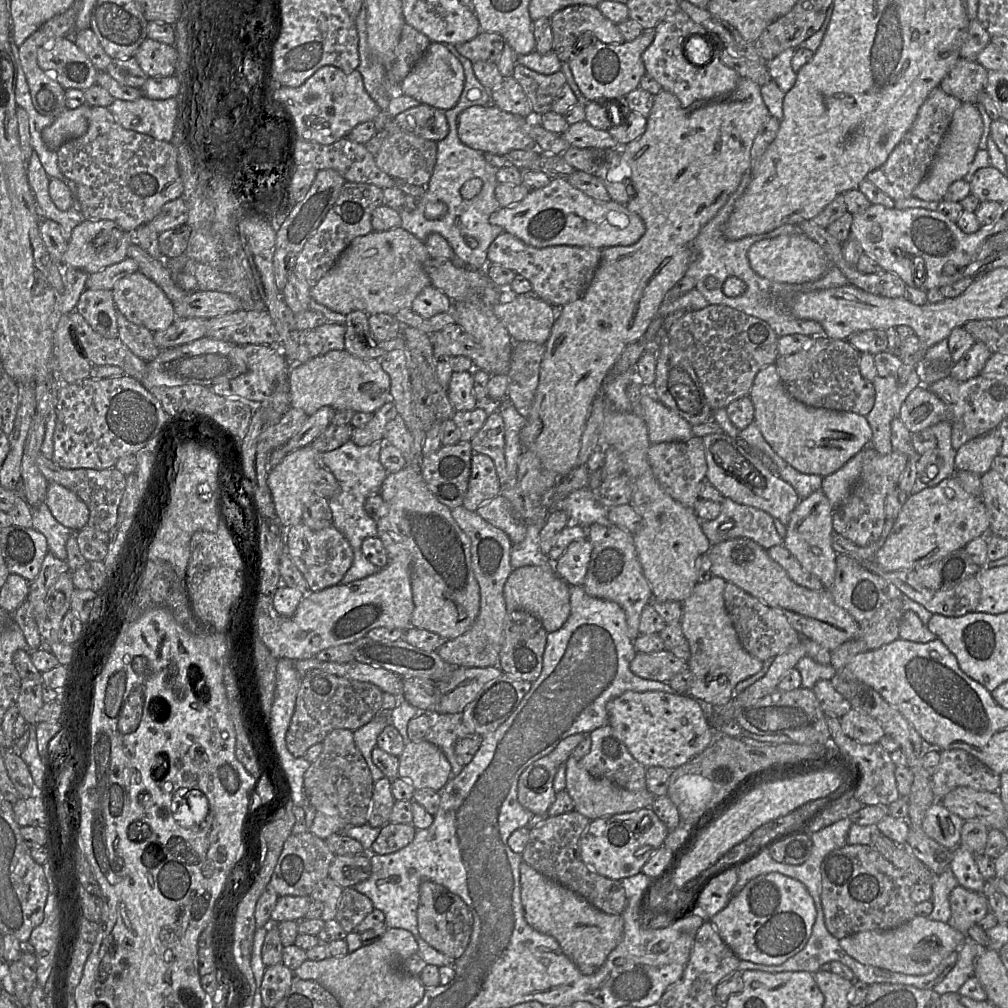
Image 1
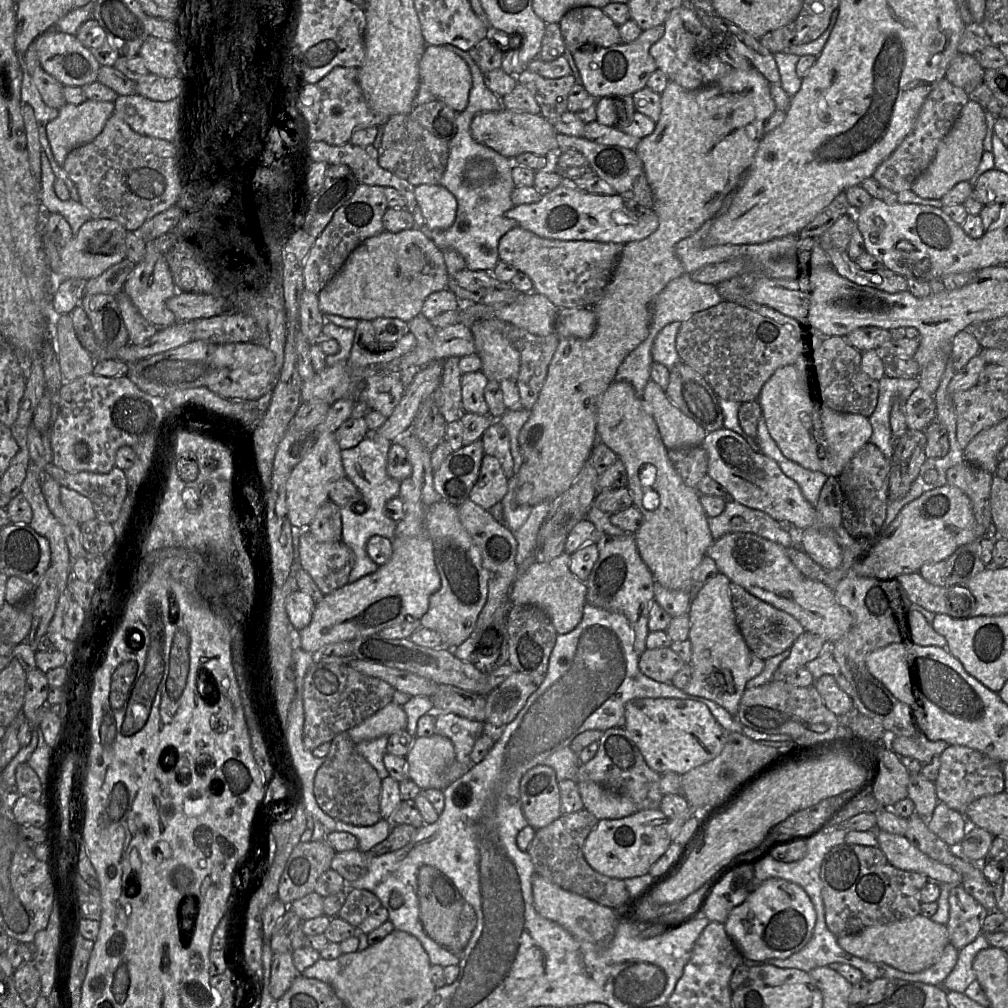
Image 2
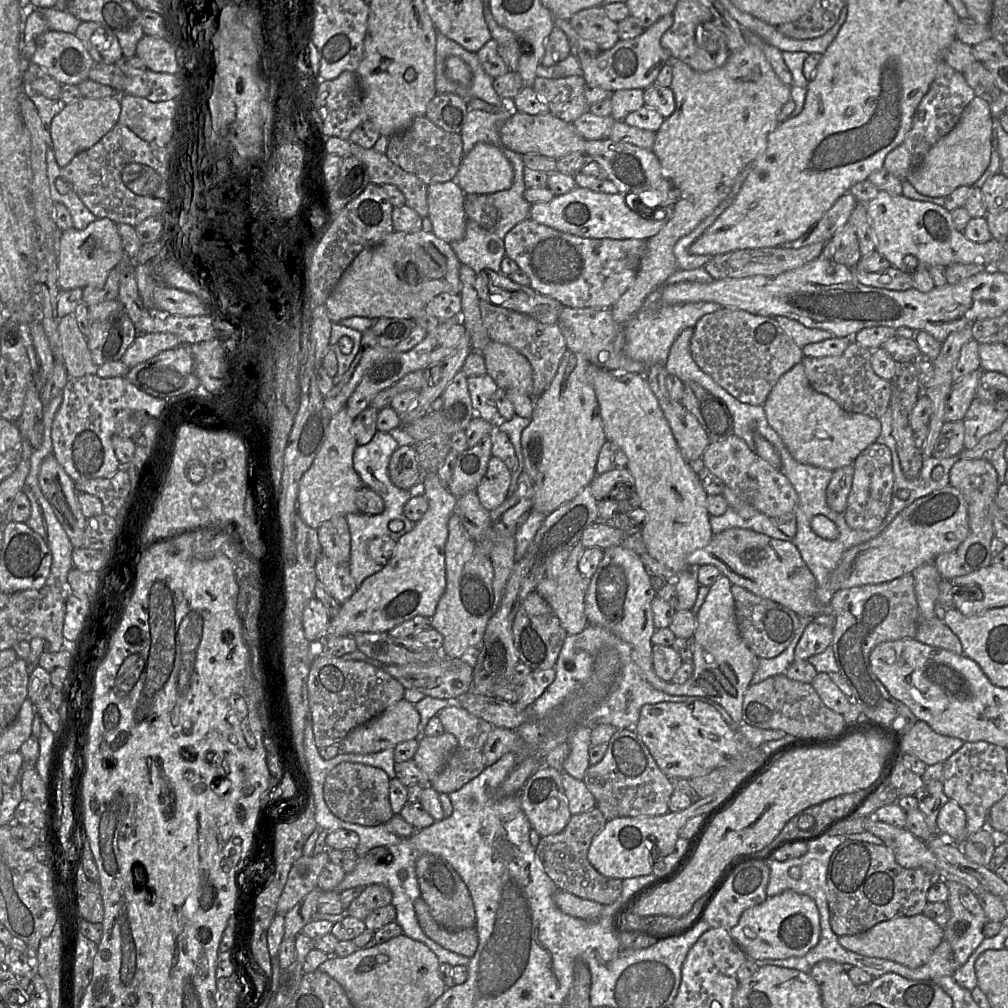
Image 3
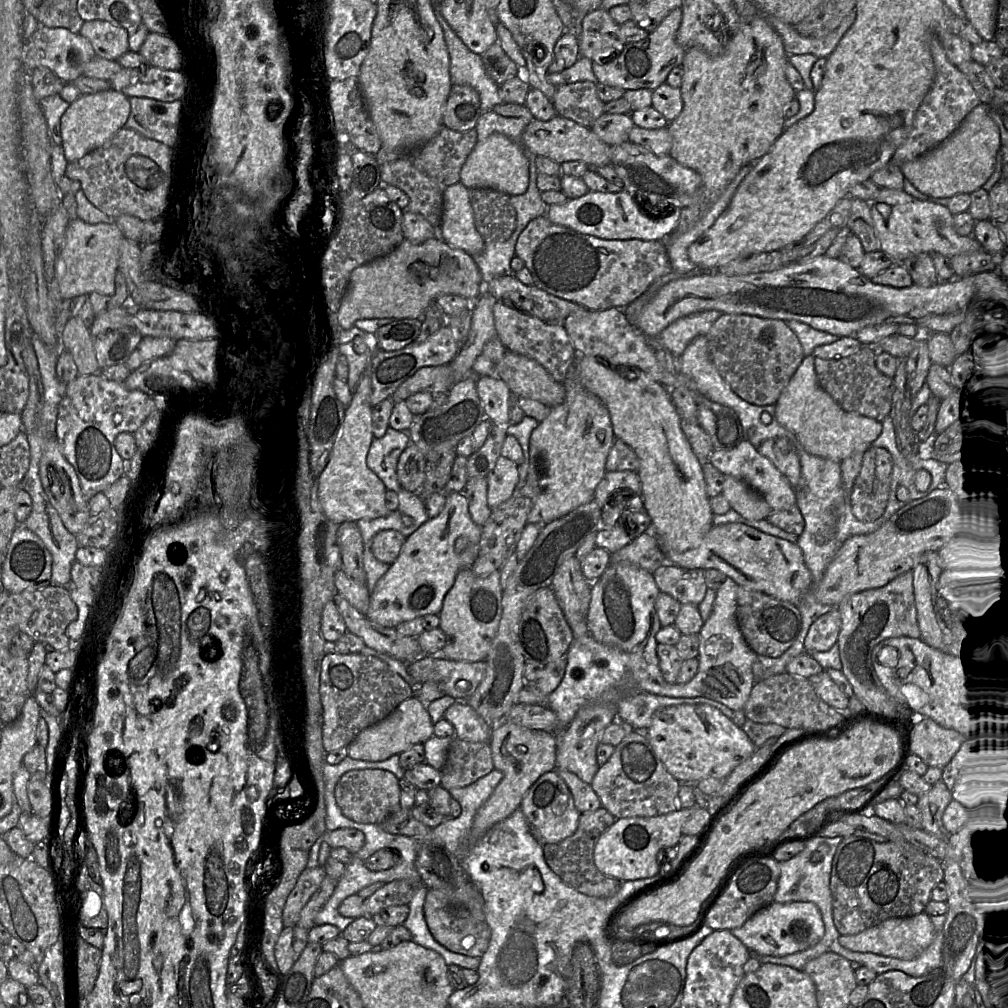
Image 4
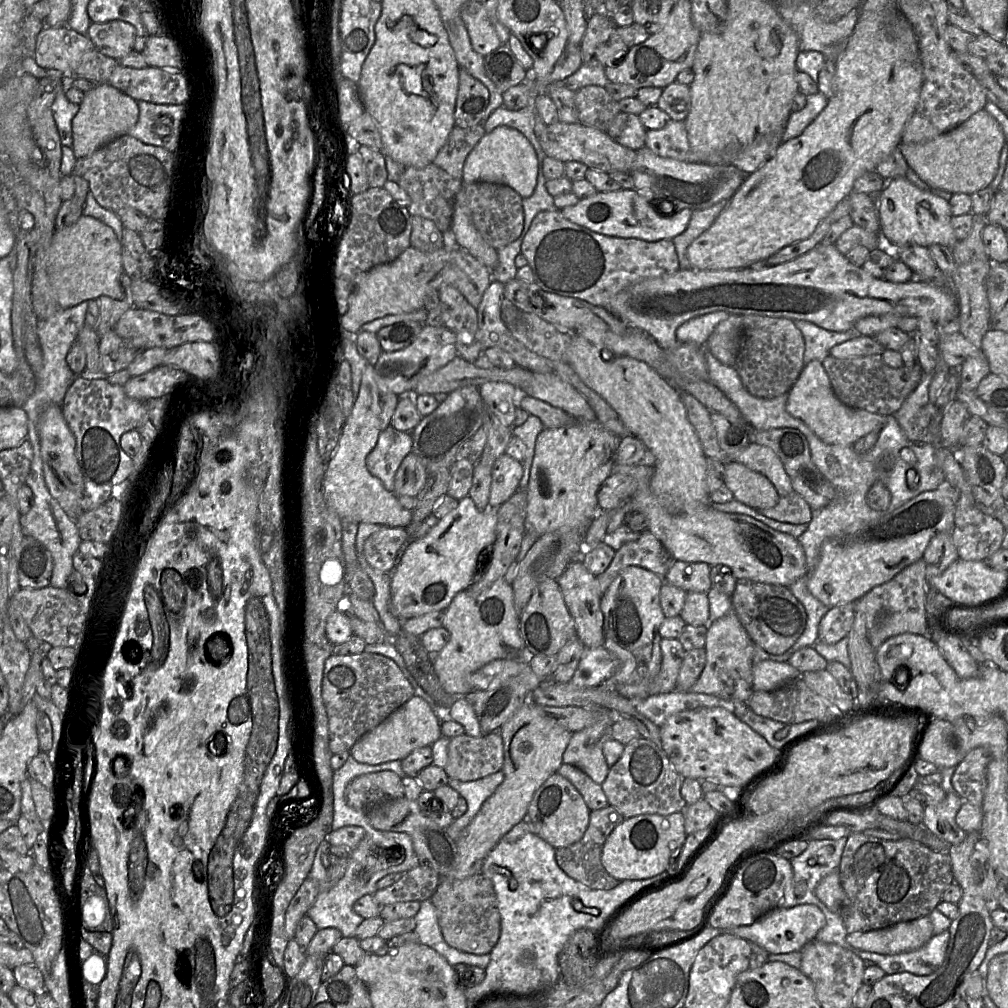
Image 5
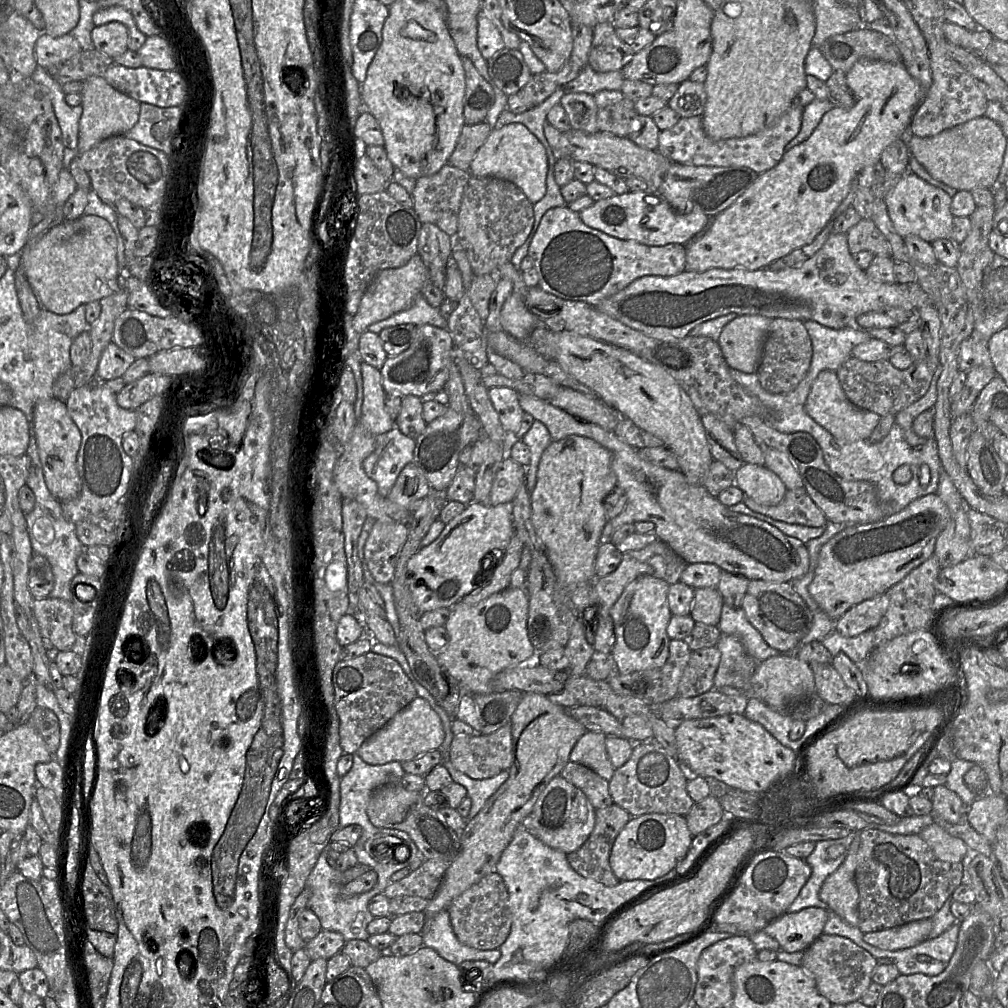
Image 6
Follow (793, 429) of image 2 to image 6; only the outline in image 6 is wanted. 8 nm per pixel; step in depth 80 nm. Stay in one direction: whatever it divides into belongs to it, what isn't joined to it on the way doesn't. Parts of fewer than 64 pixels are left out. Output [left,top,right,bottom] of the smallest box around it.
[804,370,880,442]

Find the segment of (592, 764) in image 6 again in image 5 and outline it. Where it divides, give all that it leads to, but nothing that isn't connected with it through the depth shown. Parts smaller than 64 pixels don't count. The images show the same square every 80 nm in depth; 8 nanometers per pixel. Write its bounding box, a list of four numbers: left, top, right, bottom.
[562,709,623,785]

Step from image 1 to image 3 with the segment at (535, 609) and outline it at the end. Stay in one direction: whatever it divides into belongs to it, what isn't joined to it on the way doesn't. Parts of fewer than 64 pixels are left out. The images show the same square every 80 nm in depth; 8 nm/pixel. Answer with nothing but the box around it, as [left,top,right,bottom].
[535,543,588,635]

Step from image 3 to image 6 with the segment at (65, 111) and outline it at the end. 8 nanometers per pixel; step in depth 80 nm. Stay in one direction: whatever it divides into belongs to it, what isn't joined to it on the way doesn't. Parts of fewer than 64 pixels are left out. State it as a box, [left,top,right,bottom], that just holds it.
[77,76,140,154]

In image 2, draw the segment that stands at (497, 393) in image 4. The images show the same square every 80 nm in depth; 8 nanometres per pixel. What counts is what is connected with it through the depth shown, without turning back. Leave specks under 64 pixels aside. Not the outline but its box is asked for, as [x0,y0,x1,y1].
[462,371,489,416]

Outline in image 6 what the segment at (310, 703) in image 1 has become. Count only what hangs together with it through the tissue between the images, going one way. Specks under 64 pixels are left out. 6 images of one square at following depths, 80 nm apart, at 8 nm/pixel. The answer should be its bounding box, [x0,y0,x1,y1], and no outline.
[332,651,418,754]

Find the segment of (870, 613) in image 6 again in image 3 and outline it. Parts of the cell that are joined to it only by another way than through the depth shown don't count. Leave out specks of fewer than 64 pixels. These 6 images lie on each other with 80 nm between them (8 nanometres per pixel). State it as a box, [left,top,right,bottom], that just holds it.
[794,604,834,661]

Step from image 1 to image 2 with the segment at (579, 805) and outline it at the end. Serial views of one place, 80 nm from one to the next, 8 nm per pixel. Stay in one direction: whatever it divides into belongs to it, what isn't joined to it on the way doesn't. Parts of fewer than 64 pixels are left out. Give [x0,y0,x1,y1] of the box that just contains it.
[576,782,639,821]

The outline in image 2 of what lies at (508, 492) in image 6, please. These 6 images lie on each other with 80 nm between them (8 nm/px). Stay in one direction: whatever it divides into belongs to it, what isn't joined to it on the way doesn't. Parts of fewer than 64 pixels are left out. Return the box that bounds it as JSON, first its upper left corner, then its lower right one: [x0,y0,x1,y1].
[469,454,508,510]

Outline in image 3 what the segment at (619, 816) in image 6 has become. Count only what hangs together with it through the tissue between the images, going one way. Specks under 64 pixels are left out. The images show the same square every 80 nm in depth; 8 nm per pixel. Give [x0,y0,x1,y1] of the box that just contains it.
[535,808,623,905]

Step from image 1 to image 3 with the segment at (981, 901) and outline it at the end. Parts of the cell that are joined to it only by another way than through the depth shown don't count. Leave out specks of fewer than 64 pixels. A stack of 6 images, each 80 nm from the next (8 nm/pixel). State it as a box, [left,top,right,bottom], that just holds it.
[944,882,990,968]

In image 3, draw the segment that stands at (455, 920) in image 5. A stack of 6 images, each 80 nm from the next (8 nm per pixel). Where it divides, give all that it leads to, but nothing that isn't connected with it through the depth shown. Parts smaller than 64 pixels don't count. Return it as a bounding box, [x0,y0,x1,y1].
[414,897,478,958]

